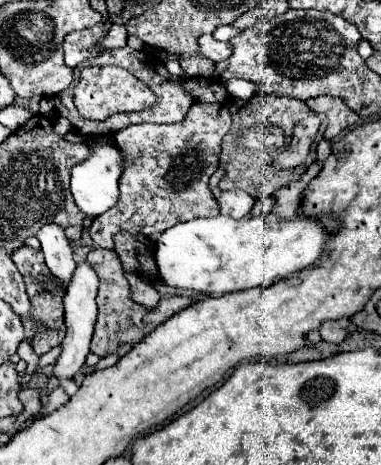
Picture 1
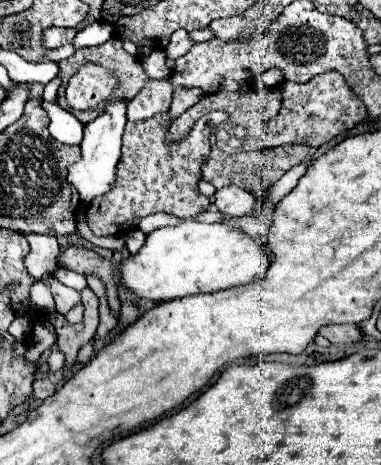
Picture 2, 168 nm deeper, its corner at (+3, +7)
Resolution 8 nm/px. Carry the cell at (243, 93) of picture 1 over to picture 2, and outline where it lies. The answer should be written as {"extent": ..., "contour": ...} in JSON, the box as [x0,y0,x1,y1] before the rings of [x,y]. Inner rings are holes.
{"extent":[259,70,283,88],"contour":[[[267,70],[267,72],[263,72],[261,76],[259,76],[259,80],[261,80],[261,84],[263,86],[267,86],[267,88],[271,88],[271,86],[277,86],[277,84],[281,84],[283,82],[283,76],[281,76],[281,72],[279,70]]]}

